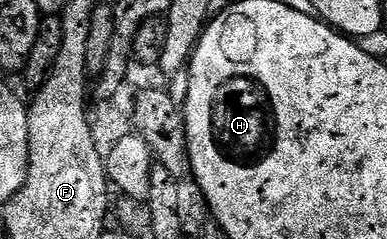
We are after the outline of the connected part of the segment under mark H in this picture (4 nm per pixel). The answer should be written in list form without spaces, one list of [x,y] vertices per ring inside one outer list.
[[[234,75],[225,77],[225,81],[221,81],[221,85],[217,85],[209,104],[209,138],[213,141],[213,149],[217,149],[217,157],[221,157],[221,161],[225,161],[225,165],[233,165],[236,169],[261,169],[261,165],[266,165],[268,161],[273,161],[273,157],[277,157],[277,145],[281,145],[281,117],[277,117],[277,101],[273,101],[273,93],[269,93],[269,85],[265,85],[265,81],[261,81],[261,77]]]

